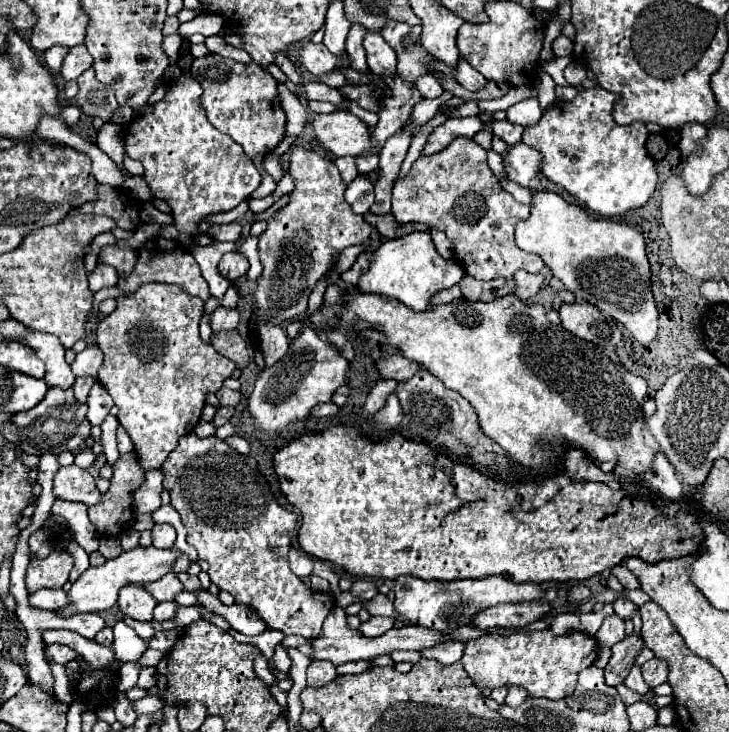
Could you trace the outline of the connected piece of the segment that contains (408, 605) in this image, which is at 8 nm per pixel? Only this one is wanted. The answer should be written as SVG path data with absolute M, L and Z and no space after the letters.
M398 577L394 581L394 607L396 611L414 625L436 629L436 631L452 631L464 625L470 625L472 617L492 605L500 603L524 603L542 599L546 589L538 583L514 583L506 577L484 577L484 579L456 579L456 581L420 581L418 577Z

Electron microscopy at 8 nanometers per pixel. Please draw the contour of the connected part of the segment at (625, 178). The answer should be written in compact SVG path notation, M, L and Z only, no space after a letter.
M598 85L582 89L568 103L556 101L536 125L524 129L524 143L544 155L542 173L600 217L616 217L642 207L658 183L654 161L646 151L648 129L644 123L618 125L612 119L618 99L620 95Z

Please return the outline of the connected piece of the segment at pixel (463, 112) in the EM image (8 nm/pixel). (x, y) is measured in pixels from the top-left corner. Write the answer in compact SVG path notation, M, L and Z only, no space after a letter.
M466 101L460 107L454 109L454 117L468 117L468 115L478 115L478 101Z

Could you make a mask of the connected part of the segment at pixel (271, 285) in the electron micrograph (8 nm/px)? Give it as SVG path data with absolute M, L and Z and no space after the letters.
M294 145L290 159L288 159L288 173L296 181L296 189L290 193L290 203L280 209L274 217L268 219L268 229L260 235L258 253L260 263L264 267L258 287L254 291L256 309L254 309L254 323L258 325L282 325L292 321L292 317L300 317L308 309L308 295L322 279L322 275L334 265L336 257L350 245L358 245L370 237L370 225L364 221L362 215L352 213L350 205L344 199L344 181L334 165L334 161L316 155L314 151L304 149L302 145Z

